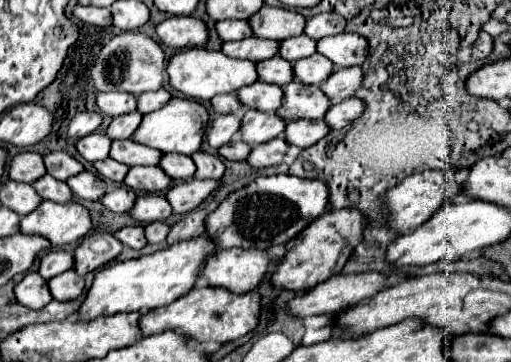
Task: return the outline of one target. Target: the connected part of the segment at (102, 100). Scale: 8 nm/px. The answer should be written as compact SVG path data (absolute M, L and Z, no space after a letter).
M109 92L109 94L97 94L97 106L101 110L101 114L107 116L121 116L127 112L135 112L137 110L137 98L133 94L117 94L117 92Z

